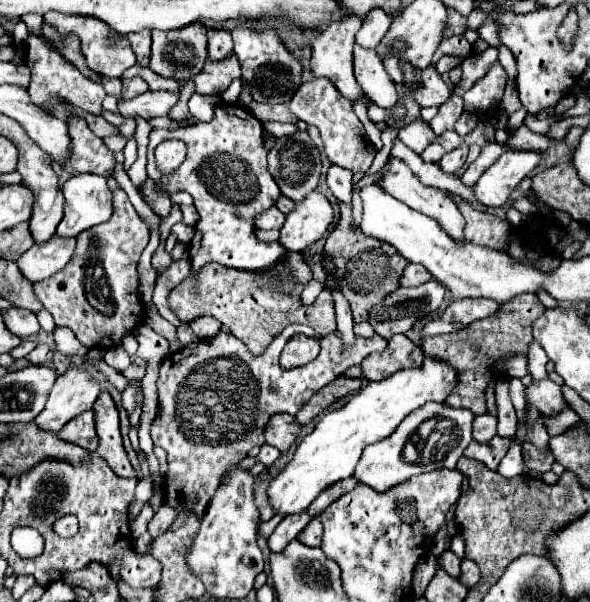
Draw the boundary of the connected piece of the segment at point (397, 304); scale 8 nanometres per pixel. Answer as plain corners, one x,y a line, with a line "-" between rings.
435,279
423,283
421,287
413,287
413,289
405,289
403,287
403,289
393,291
391,295
387,295
381,305
377,305
377,307
373,307
369,311
369,323
373,325
373,329
381,337
391,339
397,333
407,333
419,319
433,317
439,311
443,299
445,299
445,287
439,281
435,281

